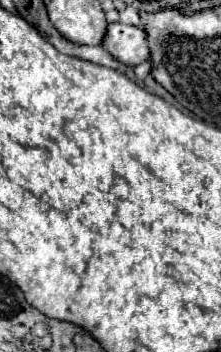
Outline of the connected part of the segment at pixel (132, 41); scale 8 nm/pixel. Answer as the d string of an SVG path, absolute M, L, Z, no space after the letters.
M109 24L103 46L109 50L113 58L123 64L137 66L149 58L149 44L147 34L141 28L127 26L127 24Z

